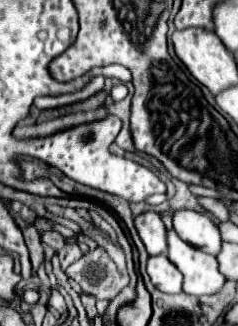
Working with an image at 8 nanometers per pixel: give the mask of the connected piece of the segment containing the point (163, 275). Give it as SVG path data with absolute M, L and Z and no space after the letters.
M165 255L149 257L147 273L151 277L151 283L159 291L163 291L163 293L181 293L183 275L179 275L179 269Z

